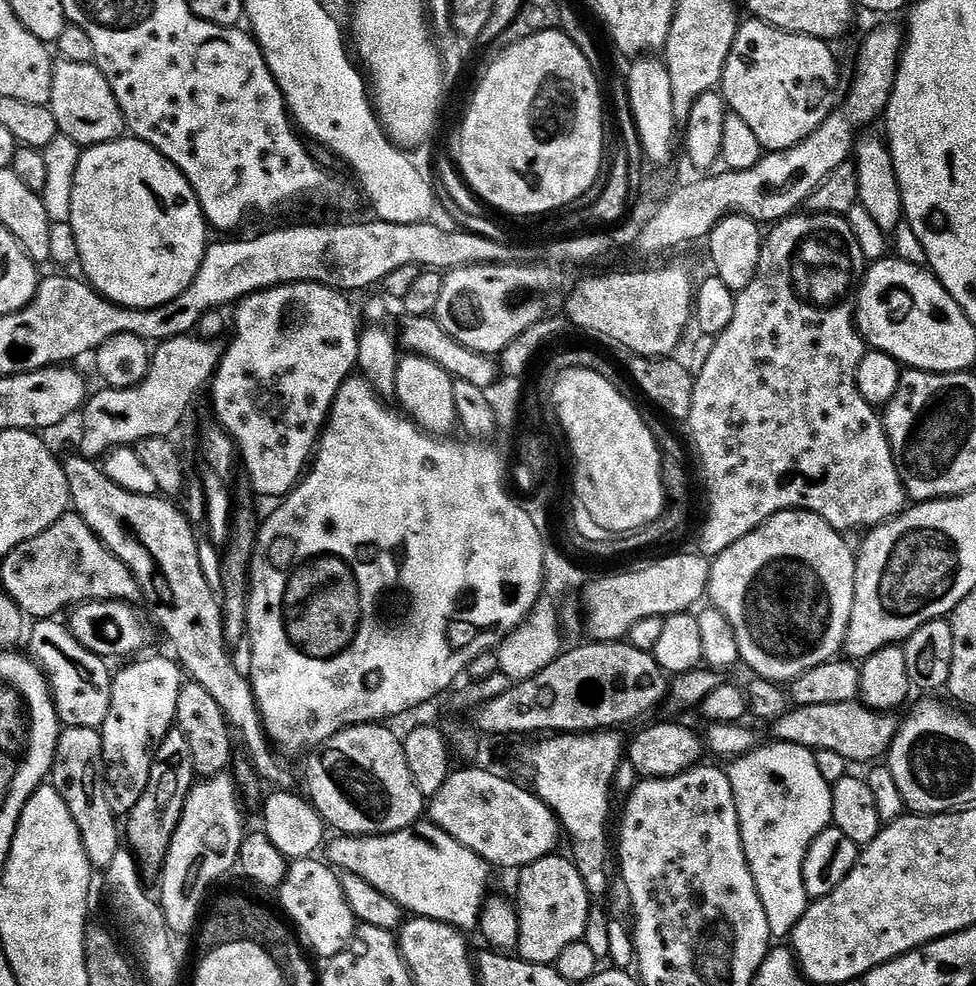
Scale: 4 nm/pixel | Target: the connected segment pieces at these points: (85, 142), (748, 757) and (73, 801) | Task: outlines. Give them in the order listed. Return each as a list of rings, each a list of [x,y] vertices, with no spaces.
[[[61,59],[52,69],[52,103],[54,118],[63,139],[73,140],[81,149],[108,144],[125,135],[124,115],[106,82],[106,74],[95,63],[72,62]]]
[[[768,742],[765,748],[764,745],[757,746],[753,752],[735,757],[729,764],[732,765],[727,765],[726,771],[740,819],[744,853],[754,874],[758,898],[762,898],[762,906],[766,910],[766,918],[770,922],[773,937],[791,937],[794,926],[800,921],[810,903],[806,886],[802,882],[802,866],[808,847],[834,820],[832,785],[826,782],[826,778],[822,778],[822,770],[818,770],[816,752],[797,744]]]
[[[64,728],[58,738],[54,762],[50,773],[50,784],[62,794],[62,802],[70,810],[70,818],[80,831],[86,858],[93,869],[103,870],[110,866],[114,854],[122,847],[122,832],[116,829],[118,817],[106,802],[104,789],[104,747],[99,731],[94,728]]]

